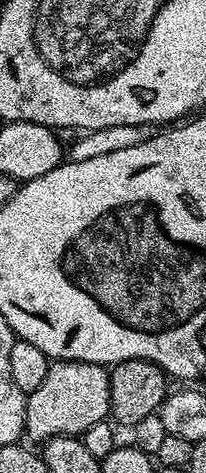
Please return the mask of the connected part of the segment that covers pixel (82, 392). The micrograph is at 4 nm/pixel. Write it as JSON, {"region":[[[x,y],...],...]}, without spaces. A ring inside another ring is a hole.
{"region":[[[72,359],[52,362],[45,381],[26,396],[25,435],[32,444],[42,445],[57,435],[82,436],[93,425],[104,422],[111,410],[111,377],[102,363]]]}

